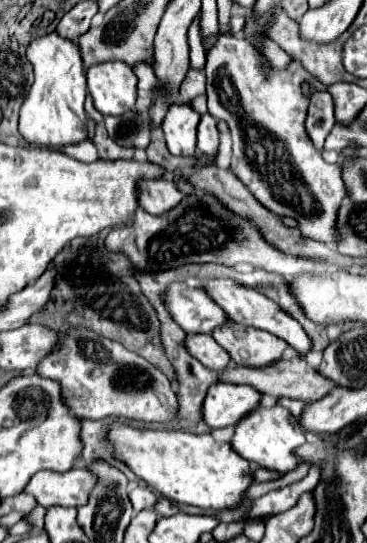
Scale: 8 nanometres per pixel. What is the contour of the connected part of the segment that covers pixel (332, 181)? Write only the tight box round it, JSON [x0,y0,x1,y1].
[206,33,346,243]

